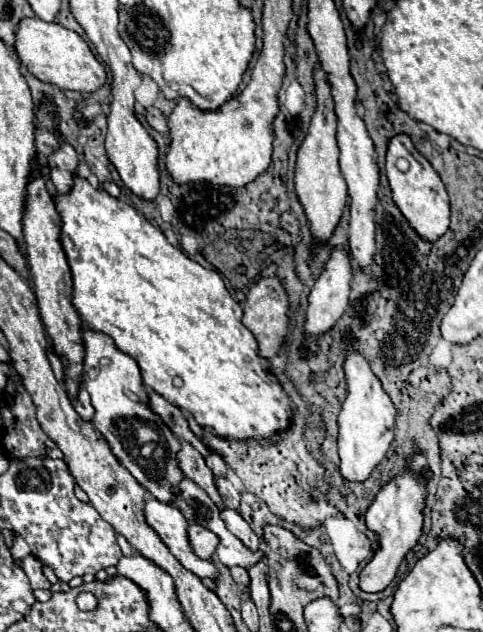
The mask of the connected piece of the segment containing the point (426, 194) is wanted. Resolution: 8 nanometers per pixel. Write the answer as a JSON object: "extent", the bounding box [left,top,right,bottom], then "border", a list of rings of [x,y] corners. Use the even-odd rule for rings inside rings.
{"extent":[386,134,450,240],"border":[[[396,134],[390,138],[388,154],[386,154],[386,176],[392,188],[392,198],[400,212],[408,218],[410,226],[424,238],[424,240],[438,240],[450,226],[450,208],[448,208],[448,192],[444,188],[442,178],[432,168],[432,164],[416,150],[412,138],[408,134]],[[396,160],[408,160],[408,170],[400,172],[396,168]]]}

